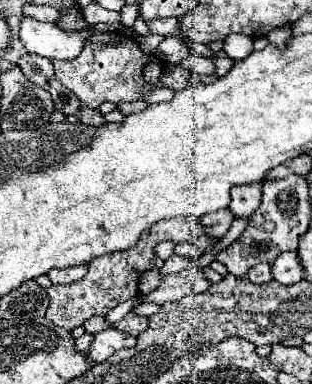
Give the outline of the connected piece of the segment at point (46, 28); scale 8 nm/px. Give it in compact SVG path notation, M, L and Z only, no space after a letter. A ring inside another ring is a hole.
M26 17L20 27L20 41L28 53L36 53L50 61L72 61L82 51L86 37L94 33L96 27L66 33L54 23L40 23Z

